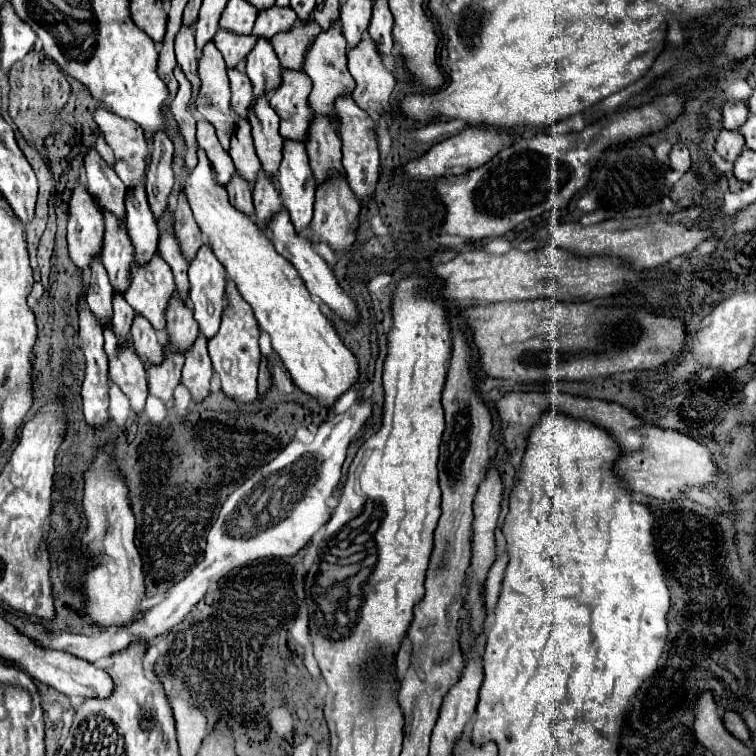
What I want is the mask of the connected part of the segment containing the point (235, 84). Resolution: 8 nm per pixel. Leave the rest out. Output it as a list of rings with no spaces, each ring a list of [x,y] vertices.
[[[228,68],[230,88],[232,88],[232,108],[248,118],[250,106],[252,106],[252,82],[248,80],[246,72],[240,68]]]

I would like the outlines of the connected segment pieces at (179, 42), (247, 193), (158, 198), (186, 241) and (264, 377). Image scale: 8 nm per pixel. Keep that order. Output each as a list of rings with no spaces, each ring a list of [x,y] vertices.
[[[180,26],[178,34],[176,34],[176,42],[174,42],[174,50],[176,50],[176,60],[178,64],[184,68],[184,74],[188,76],[188,80],[194,84],[194,96],[192,102],[196,98],[196,92],[200,88],[200,80],[198,80],[198,72],[196,72],[196,44],[194,44],[194,28],[190,26]]]
[[[236,170],[228,182],[228,196],[232,200],[232,204],[236,204],[236,208],[244,210],[246,214],[252,214],[254,206],[252,206],[252,190],[248,180],[244,180],[244,176]]]
[[[160,132],[160,136],[152,140],[152,160],[146,170],[146,194],[156,218],[166,210],[172,186],[172,142],[164,136],[164,132]]]
[[[182,192],[178,198],[178,206],[174,210],[174,232],[176,232],[176,238],[182,246],[186,260],[192,260],[192,252],[196,252],[196,248],[200,248],[202,238],[200,238],[200,228],[196,226],[194,216],[192,216]]]
[[[262,356],[262,364],[260,364],[260,376],[258,376],[258,394],[262,396],[268,388],[270,388],[272,380],[270,380],[270,370],[268,370],[268,362]]]

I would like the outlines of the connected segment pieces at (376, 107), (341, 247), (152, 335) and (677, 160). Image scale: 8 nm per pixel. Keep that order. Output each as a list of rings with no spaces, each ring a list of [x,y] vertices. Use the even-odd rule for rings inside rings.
[[[366,32],[362,40],[348,50],[348,68],[356,80],[352,92],[354,100],[372,112],[382,112],[388,108],[390,94],[396,86],[394,76],[386,70],[380,52],[376,52],[376,42]]]
[[[334,172],[326,182],[322,182],[316,188],[316,202],[314,202],[314,218],[312,218],[312,230],[314,236],[326,244],[332,246],[334,252],[346,252],[356,236],[354,236],[354,228],[358,226],[358,210],[360,210],[360,202],[356,200],[348,178],[344,172]]]
[[[134,314],[132,346],[136,348],[136,352],[140,354],[144,362],[162,360],[162,344],[158,338],[158,332],[152,328],[152,324],[142,314]]]
[[[682,142],[674,144],[674,148],[672,148],[672,152],[670,152],[670,166],[672,166],[672,170],[682,170],[682,172],[690,170],[690,166],[692,166],[690,152],[688,152],[688,148]]]

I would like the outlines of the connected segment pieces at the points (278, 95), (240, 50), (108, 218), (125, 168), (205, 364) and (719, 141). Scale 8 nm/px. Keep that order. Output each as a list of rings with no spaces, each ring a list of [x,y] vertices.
[[[282,68],[282,82],[270,96],[270,106],[280,116],[280,134],[290,140],[306,140],[306,130],[312,120],[308,92],[312,80],[304,70]]]
[[[218,28],[216,36],[214,36],[214,44],[222,52],[226,66],[238,66],[246,58],[246,54],[252,50],[254,42],[256,42],[256,36],[234,34],[226,28]]]
[[[112,212],[102,214],[104,214],[104,248],[102,248],[104,268],[108,268],[108,276],[112,280],[114,290],[126,292],[130,284],[128,270],[134,260],[134,248],[124,220],[118,220],[116,216],[112,216]]]
[[[102,106],[94,110],[94,122],[104,134],[106,144],[114,152],[114,170],[120,180],[132,188],[144,178],[144,160],[148,156],[148,144],[144,132],[132,120],[120,120]]]
[[[198,334],[196,342],[184,352],[186,362],[182,368],[182,384],[190,390],[192,398],[196,402],[204,400],[210,392],[210,376],[212,376],[212,364],[206,348],[208,340],[204,334]]]
[[[724,128],[724,130],[720,130],[720,134],[716,138],[716,152],[722,158],[734,162],[736,156],[744,150],[744,144],[746,144],[744,136],[740,136],[738,130],[726,130]]]

